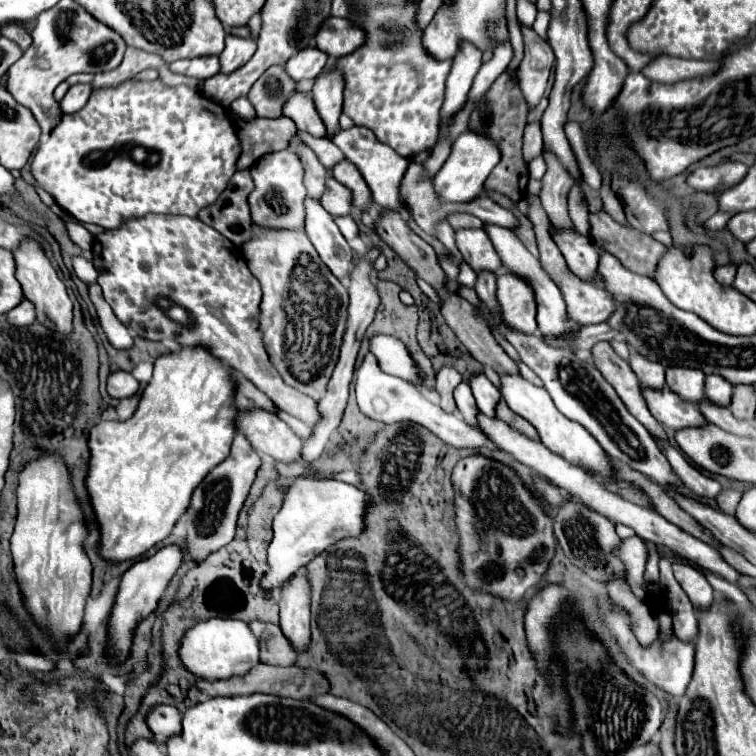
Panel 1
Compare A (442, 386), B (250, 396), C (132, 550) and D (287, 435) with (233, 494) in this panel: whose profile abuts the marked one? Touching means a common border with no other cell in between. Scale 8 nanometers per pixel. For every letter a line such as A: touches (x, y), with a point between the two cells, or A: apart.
A: apart
B: apart
C: touches (211, 468)
D: touches (252, 446)

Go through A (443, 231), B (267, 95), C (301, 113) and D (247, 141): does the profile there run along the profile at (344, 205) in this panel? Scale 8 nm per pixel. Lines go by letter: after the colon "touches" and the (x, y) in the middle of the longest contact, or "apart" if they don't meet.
A: apart
B: apart
C: apart
D: apart

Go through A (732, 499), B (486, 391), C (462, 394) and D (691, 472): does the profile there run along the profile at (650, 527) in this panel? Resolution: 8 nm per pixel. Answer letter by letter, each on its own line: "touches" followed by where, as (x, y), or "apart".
A: apart
B: touches (486, 415)
C: touches (475, 418)
D: apart

